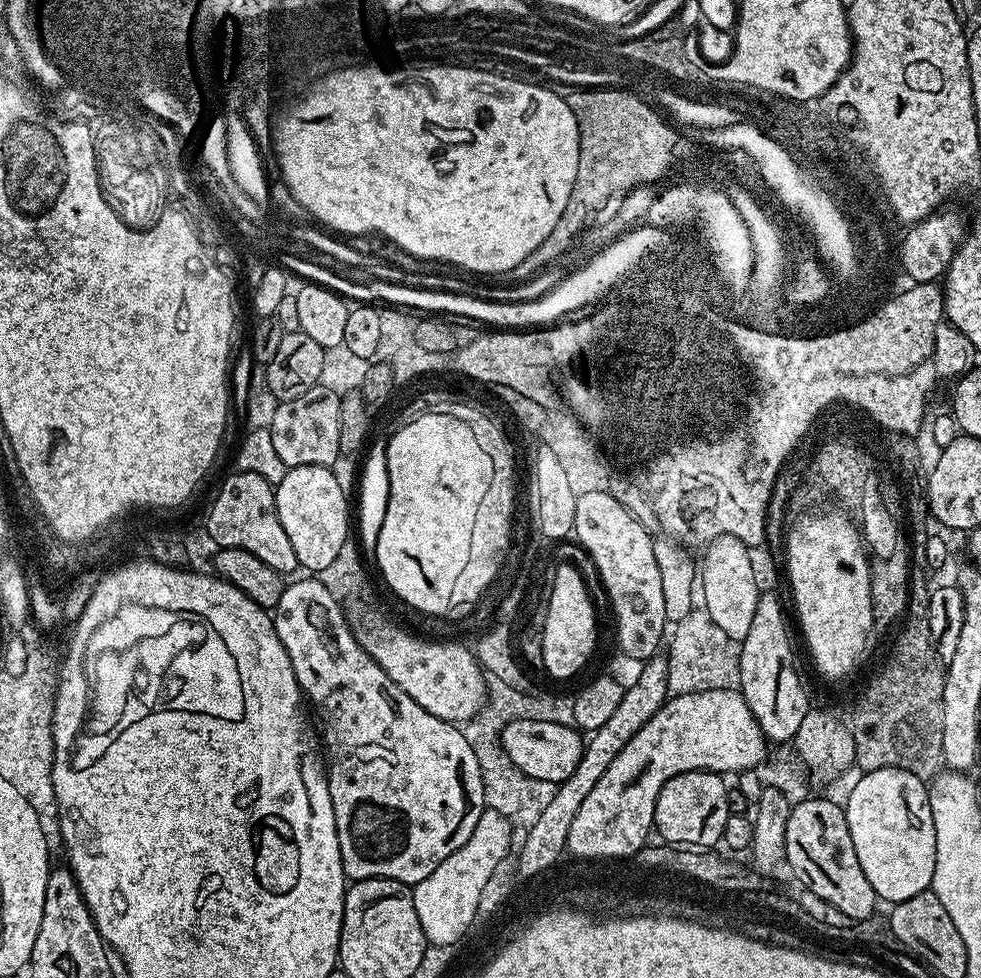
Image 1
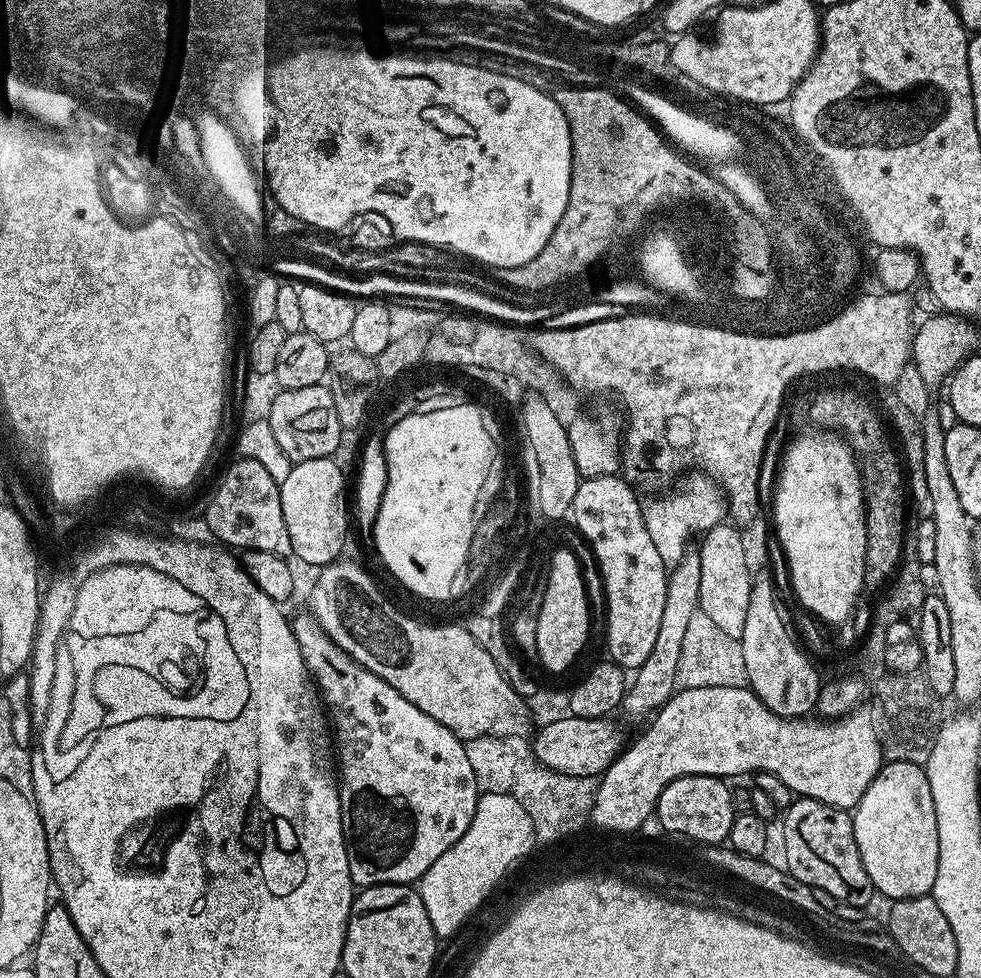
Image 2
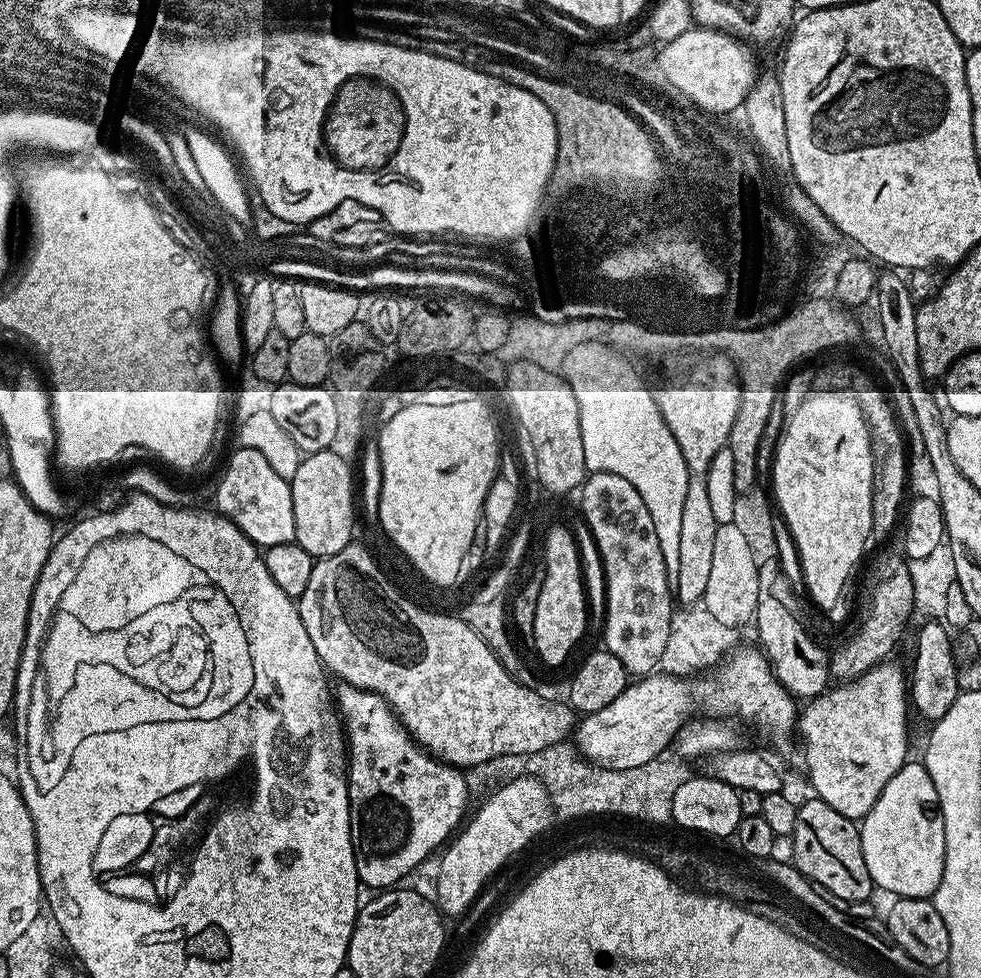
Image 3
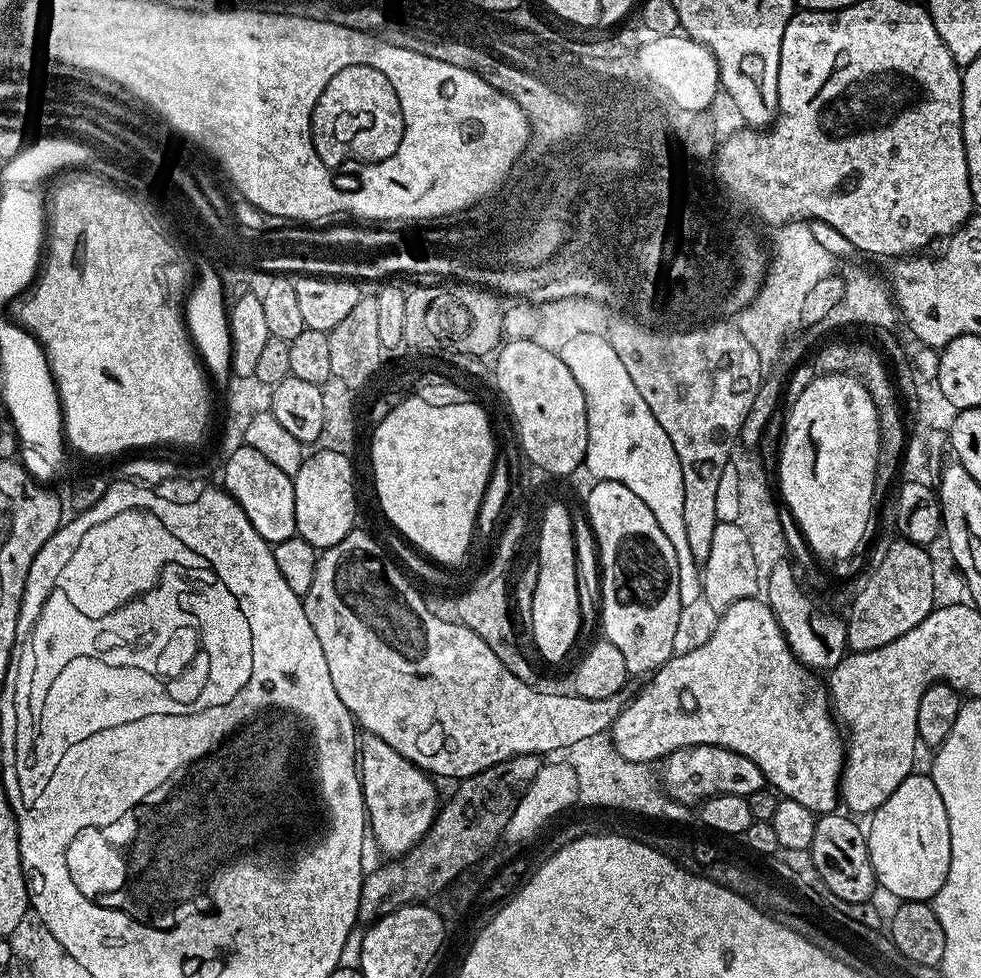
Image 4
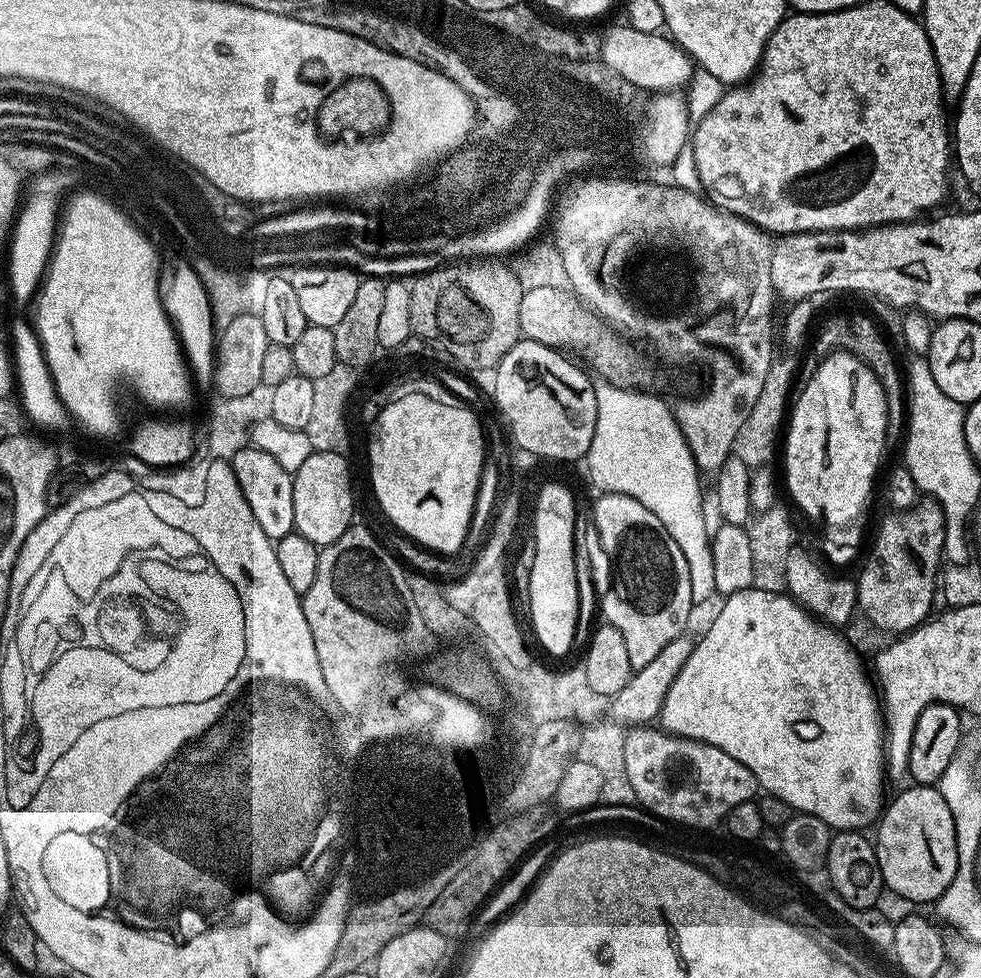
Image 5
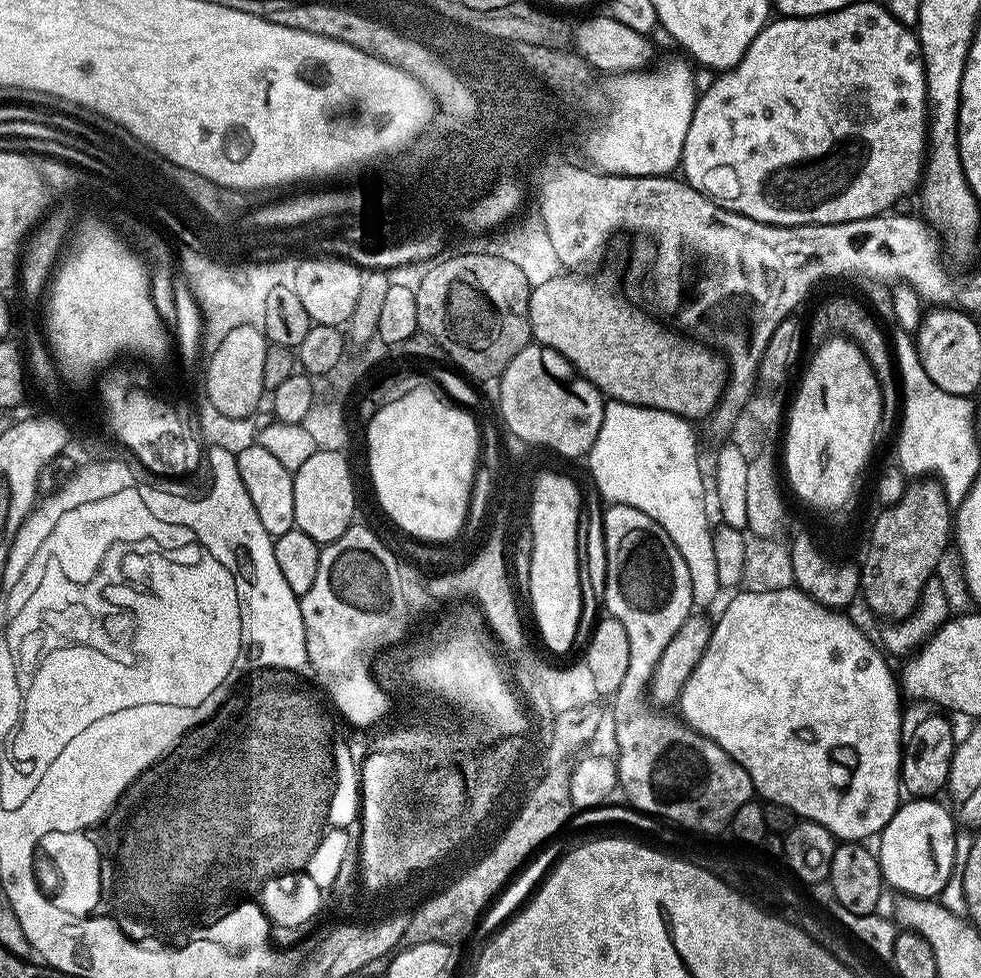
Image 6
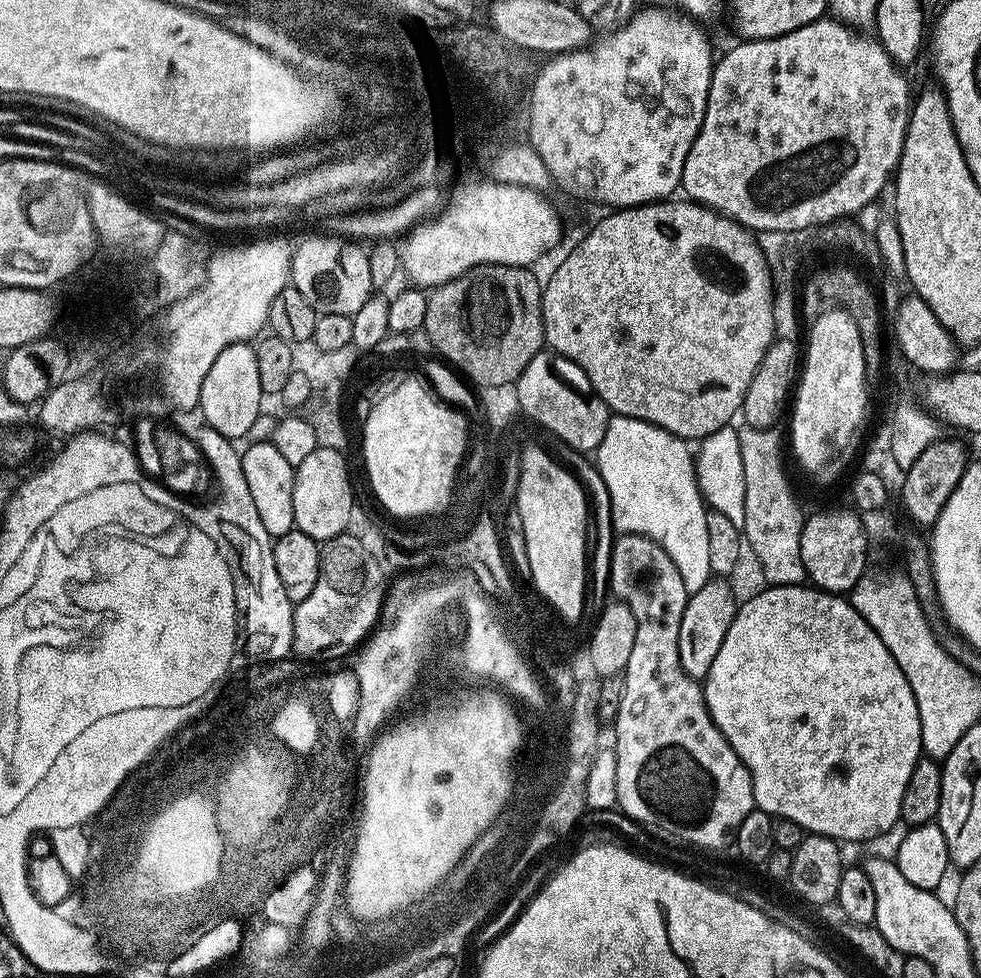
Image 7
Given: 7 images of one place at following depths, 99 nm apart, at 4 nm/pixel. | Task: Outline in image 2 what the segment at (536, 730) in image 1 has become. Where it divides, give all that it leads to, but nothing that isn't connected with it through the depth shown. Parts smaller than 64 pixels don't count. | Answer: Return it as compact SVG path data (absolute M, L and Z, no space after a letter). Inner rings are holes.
M570 716L539 729L536 740L531 741L532 753L544 767L567 776L591 776L599 778L616 757L624 751L624 732L615 724L615 719L591 720Z

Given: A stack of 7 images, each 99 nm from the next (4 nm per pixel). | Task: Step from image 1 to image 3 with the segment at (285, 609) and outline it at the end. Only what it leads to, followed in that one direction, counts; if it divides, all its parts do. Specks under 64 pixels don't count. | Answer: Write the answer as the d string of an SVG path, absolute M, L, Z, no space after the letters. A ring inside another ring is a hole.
M340 682L337 683L334 688L334 707L340 719L343 721L343 729L346 733L350 838L352 839L352 849L356 855L358 878L365 889L376 888L372 890L387 890L393 886L399 885L404 877L408 876L419 863L427 861L430 857L428 855L430 855L432 851L435 853L437 849L461 827L462 821L465 819L464 807L468 804L469 781L466 779L465 773L461 771L461 769L453 768L451 764L446 764L442 760L437 760L432 753L423 751L420 745L408 735L407 730L404 729L404 725L397 720L396 713L393 712L391 706L378 694L367 692L366 689L358 689L350 684Z

